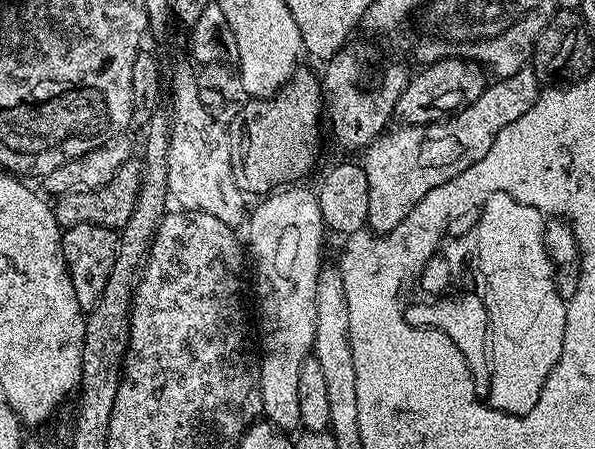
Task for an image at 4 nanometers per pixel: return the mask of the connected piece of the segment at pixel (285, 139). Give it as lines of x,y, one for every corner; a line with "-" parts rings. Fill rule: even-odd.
305,69
295,73
277,95
251,98
243,106
240,122
229,128
232,177
239,189
247,196
262,197
308,174
318,159
318,119
320,123
323,115
319,76

